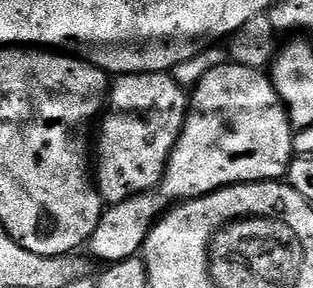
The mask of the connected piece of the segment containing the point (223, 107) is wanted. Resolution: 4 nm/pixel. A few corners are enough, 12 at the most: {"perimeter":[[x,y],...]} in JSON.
{"perimeter":[[264,70],[191,91],[155,190],[105,209],[86,243],[137,257],[173,204],[283,179],[288,109]]}

